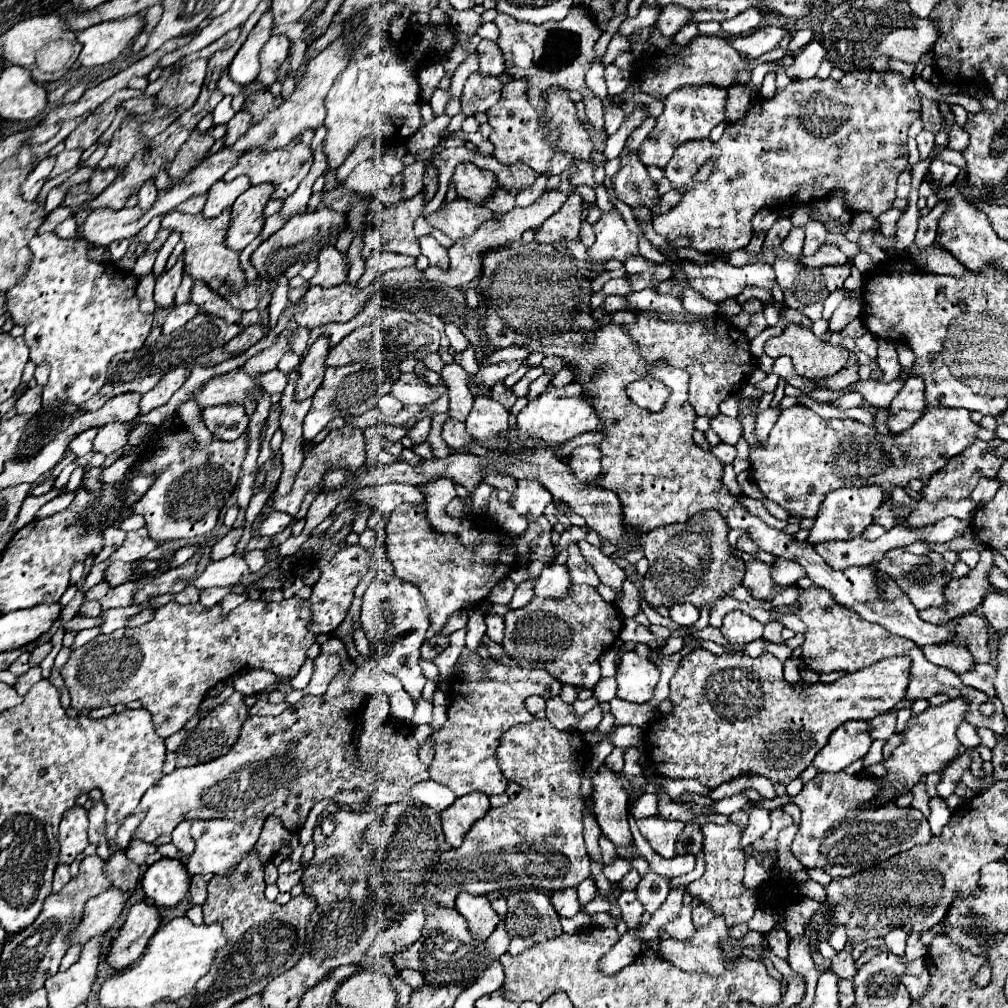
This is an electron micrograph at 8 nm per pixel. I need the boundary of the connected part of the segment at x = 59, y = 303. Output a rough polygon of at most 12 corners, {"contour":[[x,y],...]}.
{"contour":[[34,236],[6,308],[42,406],[84,404],[154,314],[88,242]]}

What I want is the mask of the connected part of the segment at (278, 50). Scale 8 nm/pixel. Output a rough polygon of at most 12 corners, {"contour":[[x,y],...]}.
{"contour":[[272,34],[260,52],[258,82],[272,86],[290,48],[288,36]]}

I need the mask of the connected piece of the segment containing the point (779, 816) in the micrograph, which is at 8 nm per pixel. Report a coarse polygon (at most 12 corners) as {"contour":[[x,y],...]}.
{"contour":[[770,810],[772,826],[762,836],[776,840],[778,832],[792,824],[784,810]]}

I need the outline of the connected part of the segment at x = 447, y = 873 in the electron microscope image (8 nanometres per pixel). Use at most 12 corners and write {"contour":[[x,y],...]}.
{"contour":[[546,718],[502,736],[520,786],[462,846],[440,854],[426,892],[366,952],[422,936],[426,898],[590,878],[578,790],[580,732]]}

